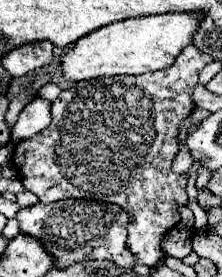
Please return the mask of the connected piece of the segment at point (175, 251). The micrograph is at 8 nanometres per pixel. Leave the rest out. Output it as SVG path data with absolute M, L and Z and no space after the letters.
M174 227L164 235L162 248L172 257L182 259L192 252L192 229L186 227Z

